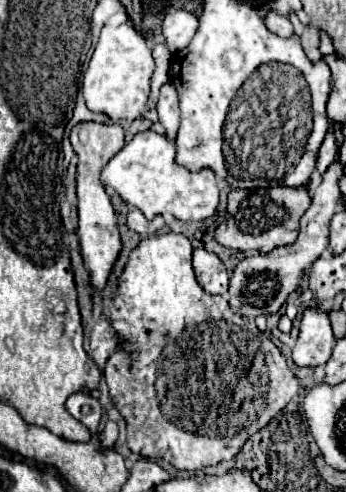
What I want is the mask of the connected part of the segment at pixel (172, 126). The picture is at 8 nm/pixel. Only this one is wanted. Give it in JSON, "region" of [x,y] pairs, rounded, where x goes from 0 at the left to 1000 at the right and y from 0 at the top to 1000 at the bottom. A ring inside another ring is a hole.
{"region":[[[491,165],[462,177],[462,205],[451,226],[457,226],[462,250],[480,262],[480,278],[503,283],[520,250],[520,217],[514,217],[514,189],[503,185],[503,173]]]}

